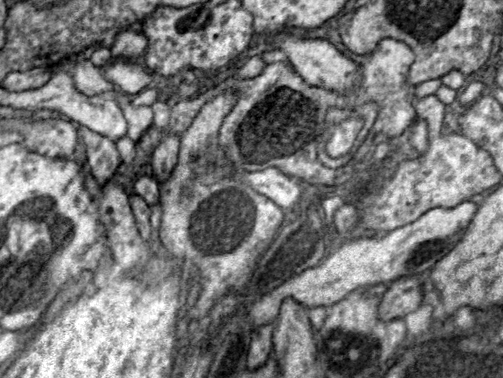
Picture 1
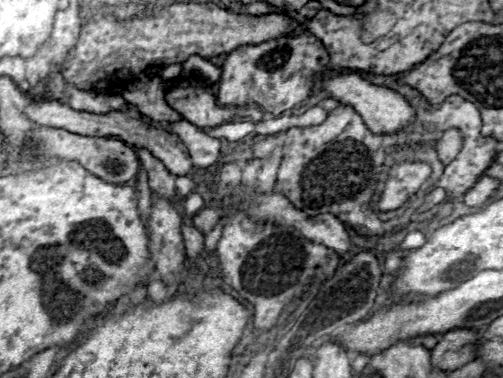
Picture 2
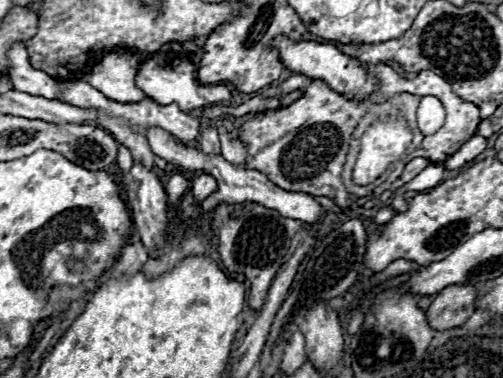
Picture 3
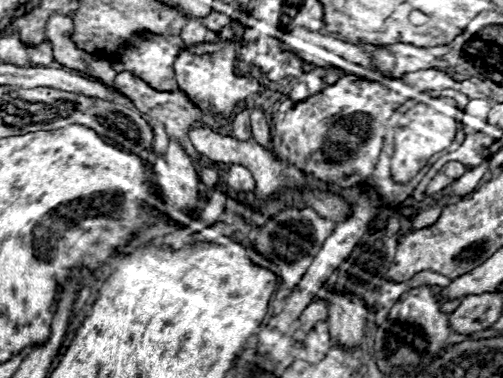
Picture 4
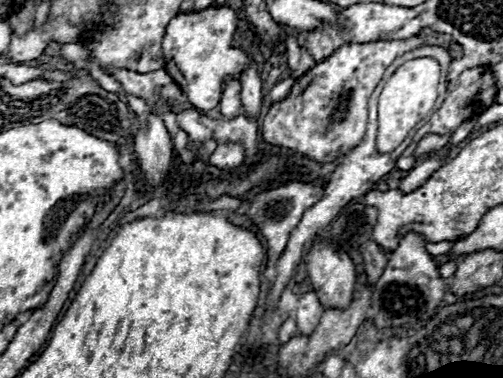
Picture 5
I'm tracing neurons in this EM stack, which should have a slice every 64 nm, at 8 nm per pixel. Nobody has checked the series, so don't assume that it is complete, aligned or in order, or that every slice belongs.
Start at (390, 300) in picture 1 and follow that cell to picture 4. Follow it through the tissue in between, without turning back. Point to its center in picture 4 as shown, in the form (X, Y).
(479, 311)

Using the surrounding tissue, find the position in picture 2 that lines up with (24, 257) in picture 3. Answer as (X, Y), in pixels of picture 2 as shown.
(43, 269)

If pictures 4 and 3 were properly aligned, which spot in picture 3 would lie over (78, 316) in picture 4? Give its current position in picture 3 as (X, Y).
(57, 326)

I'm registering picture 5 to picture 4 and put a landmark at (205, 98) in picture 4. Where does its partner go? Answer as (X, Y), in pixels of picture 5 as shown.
(192, 77)

